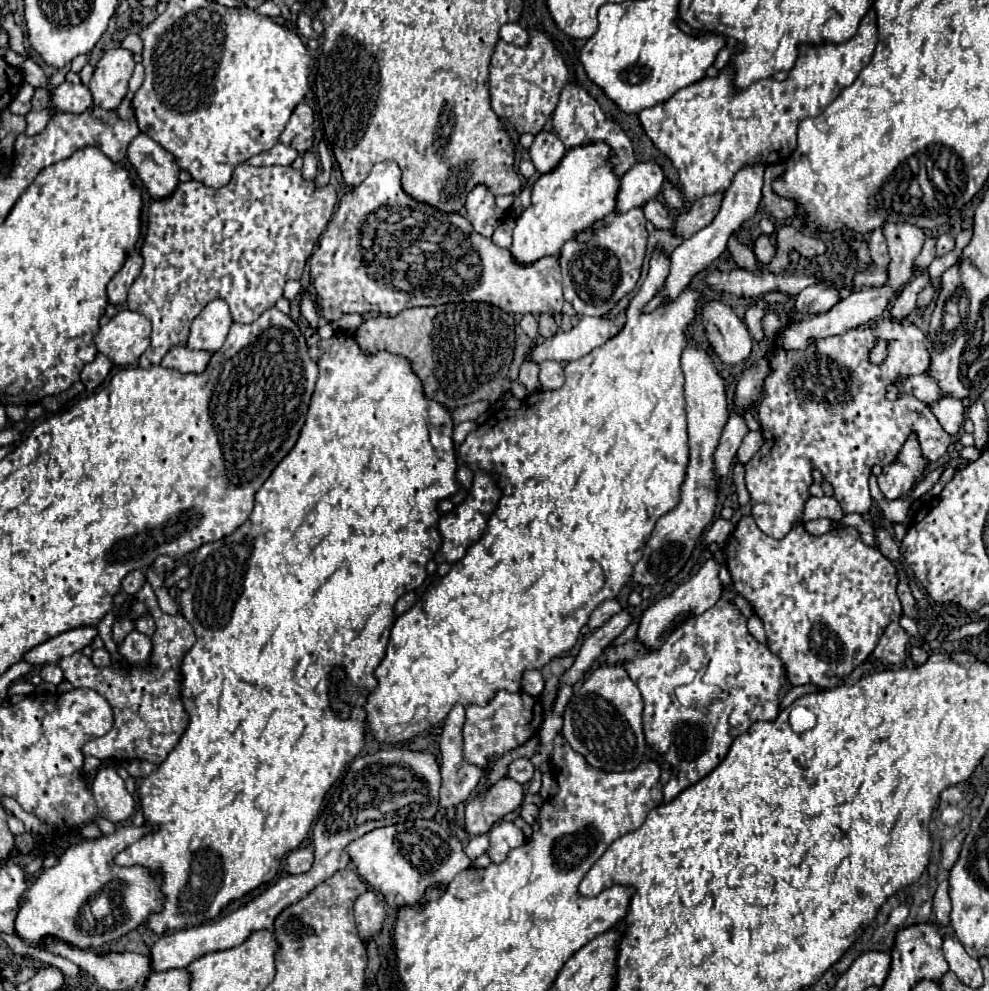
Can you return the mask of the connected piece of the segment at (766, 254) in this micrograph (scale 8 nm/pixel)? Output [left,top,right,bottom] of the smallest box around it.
[755,235,776,265]

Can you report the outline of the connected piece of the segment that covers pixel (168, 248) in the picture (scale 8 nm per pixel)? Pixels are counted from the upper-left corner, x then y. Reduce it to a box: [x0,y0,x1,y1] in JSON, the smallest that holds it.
[126,162,336,366]

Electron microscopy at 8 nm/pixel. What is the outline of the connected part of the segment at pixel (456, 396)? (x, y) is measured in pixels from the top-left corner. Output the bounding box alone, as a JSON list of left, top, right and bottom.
[356,302,516,408]

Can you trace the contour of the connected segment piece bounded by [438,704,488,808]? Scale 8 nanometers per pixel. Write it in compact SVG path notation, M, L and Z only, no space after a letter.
M456 704L444 722L444 732L438 742L440 744L440 774L442 774L442 784L440 784L440 806L442 808L454 808L456 804L464 802L474 792L480 778L488 774L488 770L478 768L462 758L462 724L464 724L464 706Z

